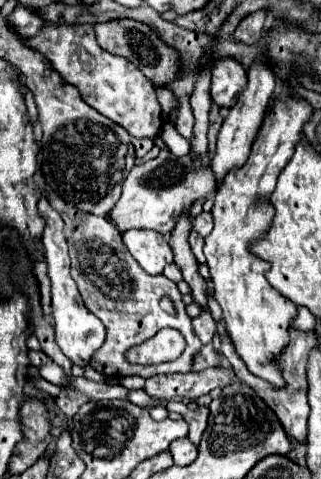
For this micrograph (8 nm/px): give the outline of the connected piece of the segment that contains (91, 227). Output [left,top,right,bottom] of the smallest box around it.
[69,215,203,377]

